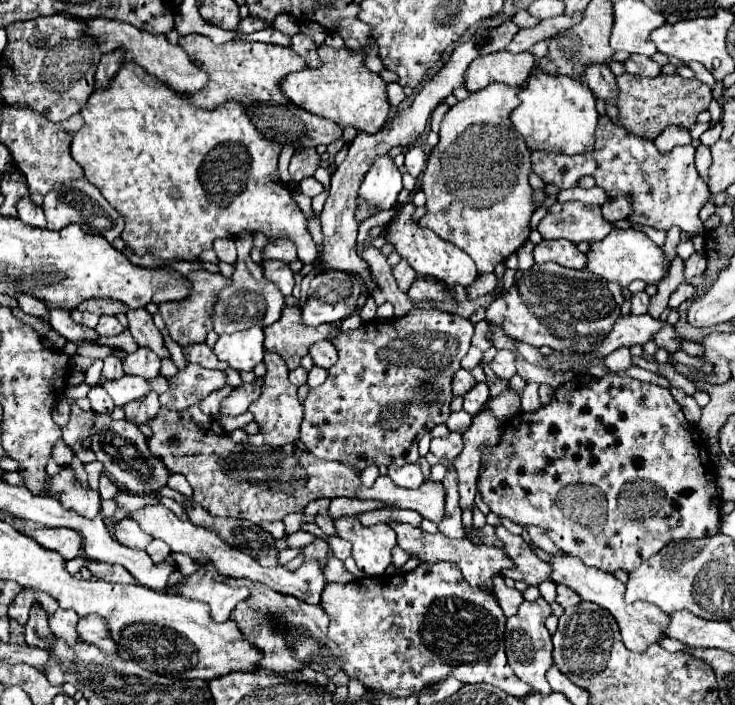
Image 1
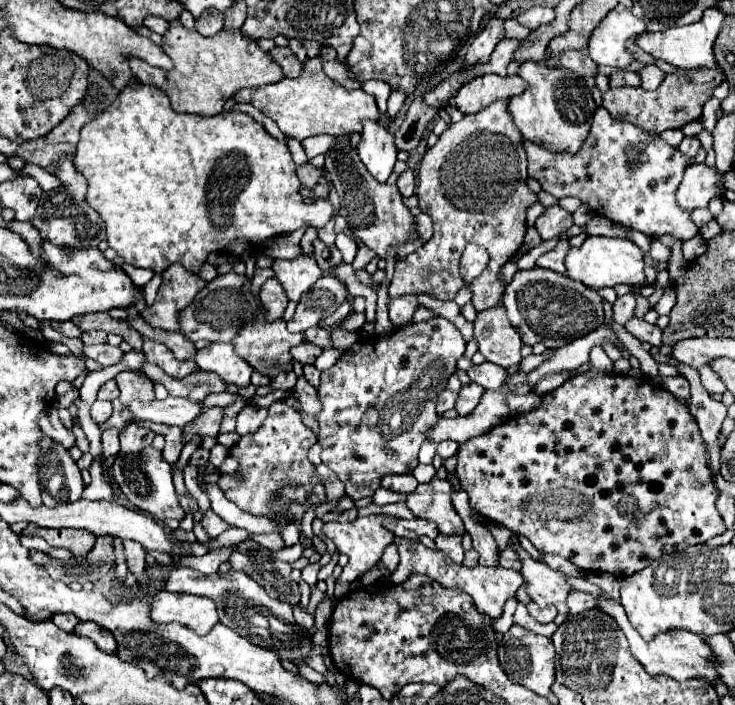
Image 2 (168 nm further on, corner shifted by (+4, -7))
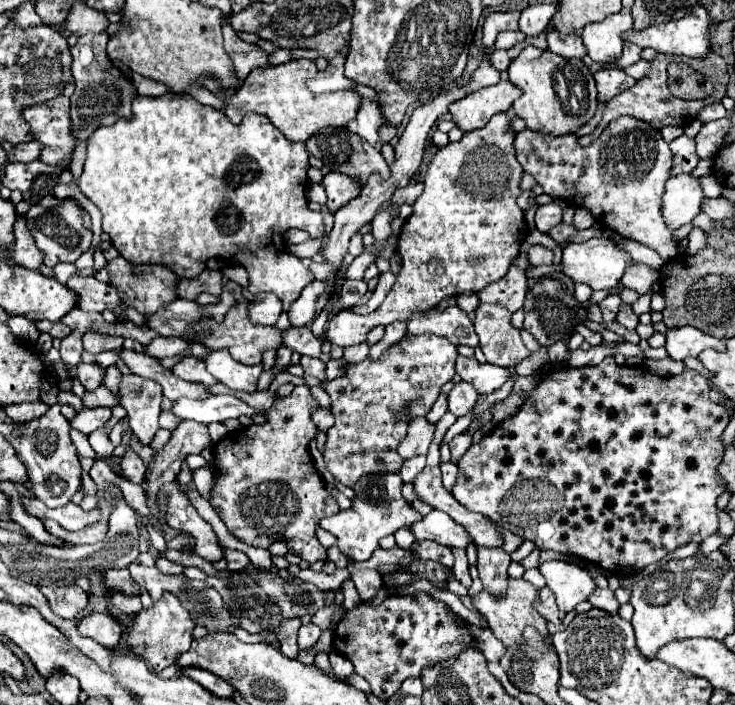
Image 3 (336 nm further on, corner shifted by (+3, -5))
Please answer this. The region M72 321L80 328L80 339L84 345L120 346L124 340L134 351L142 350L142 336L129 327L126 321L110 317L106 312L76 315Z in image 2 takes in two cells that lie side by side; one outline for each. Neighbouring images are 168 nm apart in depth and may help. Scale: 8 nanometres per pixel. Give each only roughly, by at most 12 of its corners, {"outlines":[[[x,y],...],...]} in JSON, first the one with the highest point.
{"outlines":[[[106,312],[76,315],[81,334],[92,330],[120,335],[134,351],[142,336],[126,321]],[[101,330],[82,333],[84,345],[120,346],[120,335]]]}

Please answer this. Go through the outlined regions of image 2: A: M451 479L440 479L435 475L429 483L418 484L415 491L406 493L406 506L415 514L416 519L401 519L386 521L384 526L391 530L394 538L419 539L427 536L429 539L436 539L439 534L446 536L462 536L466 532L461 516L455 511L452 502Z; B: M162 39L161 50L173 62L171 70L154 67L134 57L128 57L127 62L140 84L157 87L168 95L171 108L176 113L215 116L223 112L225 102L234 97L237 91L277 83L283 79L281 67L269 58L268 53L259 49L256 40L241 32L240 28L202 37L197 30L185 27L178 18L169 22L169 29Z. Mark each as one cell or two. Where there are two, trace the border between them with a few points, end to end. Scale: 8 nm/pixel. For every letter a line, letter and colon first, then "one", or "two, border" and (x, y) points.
A: two, border (416, 518), (432, 520), (440, 533)
B: one

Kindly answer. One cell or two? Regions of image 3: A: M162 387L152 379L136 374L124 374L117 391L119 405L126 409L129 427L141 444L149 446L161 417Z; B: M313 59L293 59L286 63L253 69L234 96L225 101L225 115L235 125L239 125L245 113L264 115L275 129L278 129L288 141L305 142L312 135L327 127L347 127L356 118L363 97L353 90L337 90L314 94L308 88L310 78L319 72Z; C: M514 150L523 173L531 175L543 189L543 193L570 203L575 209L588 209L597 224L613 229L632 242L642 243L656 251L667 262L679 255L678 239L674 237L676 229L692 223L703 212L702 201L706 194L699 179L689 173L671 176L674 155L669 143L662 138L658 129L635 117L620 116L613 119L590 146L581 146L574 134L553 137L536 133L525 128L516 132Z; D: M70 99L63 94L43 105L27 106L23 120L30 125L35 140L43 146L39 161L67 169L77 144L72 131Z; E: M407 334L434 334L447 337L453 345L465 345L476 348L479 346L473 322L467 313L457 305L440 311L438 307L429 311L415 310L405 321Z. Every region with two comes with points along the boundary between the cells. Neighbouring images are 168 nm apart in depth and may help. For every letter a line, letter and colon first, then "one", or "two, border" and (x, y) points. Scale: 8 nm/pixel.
A: one
B: one
C: two, border (671, 176), (664, 186), (660, 210), (665, 222), (675, 229)
D: one
E: one

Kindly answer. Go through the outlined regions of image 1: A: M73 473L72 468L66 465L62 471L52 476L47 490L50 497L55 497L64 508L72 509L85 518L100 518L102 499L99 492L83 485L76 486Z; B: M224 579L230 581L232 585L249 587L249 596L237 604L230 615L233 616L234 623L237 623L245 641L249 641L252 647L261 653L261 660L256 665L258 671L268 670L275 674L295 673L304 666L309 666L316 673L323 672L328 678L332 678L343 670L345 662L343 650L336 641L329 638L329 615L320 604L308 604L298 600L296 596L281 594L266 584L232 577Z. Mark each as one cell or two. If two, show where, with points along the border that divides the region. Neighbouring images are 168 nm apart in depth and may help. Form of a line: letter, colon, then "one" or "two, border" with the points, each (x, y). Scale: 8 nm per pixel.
A: one
B: one

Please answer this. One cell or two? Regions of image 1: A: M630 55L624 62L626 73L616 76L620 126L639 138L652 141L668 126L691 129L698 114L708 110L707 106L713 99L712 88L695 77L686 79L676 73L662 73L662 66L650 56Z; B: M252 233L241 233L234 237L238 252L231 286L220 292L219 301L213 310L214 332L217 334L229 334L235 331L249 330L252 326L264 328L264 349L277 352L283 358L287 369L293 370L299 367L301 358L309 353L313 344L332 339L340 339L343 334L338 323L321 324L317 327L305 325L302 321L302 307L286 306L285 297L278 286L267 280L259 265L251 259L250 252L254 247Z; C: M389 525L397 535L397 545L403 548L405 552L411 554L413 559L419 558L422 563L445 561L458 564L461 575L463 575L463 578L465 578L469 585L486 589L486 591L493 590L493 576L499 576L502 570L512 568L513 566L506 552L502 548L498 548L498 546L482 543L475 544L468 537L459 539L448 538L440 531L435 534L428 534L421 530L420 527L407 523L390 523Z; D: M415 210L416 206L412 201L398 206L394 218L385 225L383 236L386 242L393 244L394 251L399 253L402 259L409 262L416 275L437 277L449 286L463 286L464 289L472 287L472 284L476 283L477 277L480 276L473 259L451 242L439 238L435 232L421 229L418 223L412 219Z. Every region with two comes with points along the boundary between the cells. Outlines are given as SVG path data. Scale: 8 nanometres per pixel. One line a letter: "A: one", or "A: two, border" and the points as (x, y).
A: two, border (626, 73), (650, 77), (661, 73)
B: two, border (285, 304), (279, 317), (264, 328)
C: one
D: one

